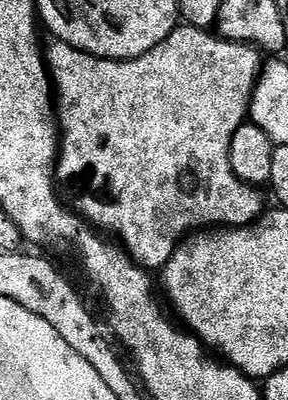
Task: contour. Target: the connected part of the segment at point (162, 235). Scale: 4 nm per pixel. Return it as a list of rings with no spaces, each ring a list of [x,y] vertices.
[[[179,25],[164,39],[159,46],[138,58],[111,60],[95,58],[69,46],[67,42],[51,41],[51,46],[45,51],[44,57],[56,91],[56,117],[60,127],[60,149],[56,163],[56,182],[60,187],[61,197],[75,214],[86,219],[91,226],[107,235],[113,236],[123,250],[138,263],[151,272],[161,271],[168,264],[178,243],[191,232],[203,228],[237,228],[249,226],[263,217],[261,189],[242,182],[232,172],[230,163],[230,145],[232,136],[247,121],[250,113],[250,98],[254,95],[254,84],[258,81],[260,69],[259,51],[247,46],[244,42],[230,42],[218,37],[217,33],[197,30],[195,26]]]

